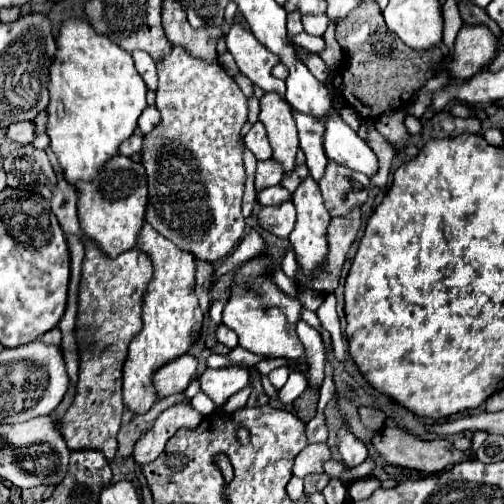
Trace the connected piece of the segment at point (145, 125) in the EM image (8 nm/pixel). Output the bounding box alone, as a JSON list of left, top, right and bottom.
[139,106,161,134]

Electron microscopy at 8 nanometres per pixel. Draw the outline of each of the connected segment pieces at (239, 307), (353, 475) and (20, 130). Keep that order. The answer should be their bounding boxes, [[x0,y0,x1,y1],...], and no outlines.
[[223,252,305,362],[341,458,376,481],[7,122,35,146]]

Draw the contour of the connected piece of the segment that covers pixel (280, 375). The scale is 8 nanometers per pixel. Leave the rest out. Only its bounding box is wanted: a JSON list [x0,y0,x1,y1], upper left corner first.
[269,366,291,388]

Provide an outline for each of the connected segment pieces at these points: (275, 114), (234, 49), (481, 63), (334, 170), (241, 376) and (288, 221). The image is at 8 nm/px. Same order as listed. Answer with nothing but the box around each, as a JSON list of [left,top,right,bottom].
[[259,94,299,176],[225,24,285,96],[447,24,497,80],[319,164,369,218],[201,366,247,406],[259,202,295,238]]

